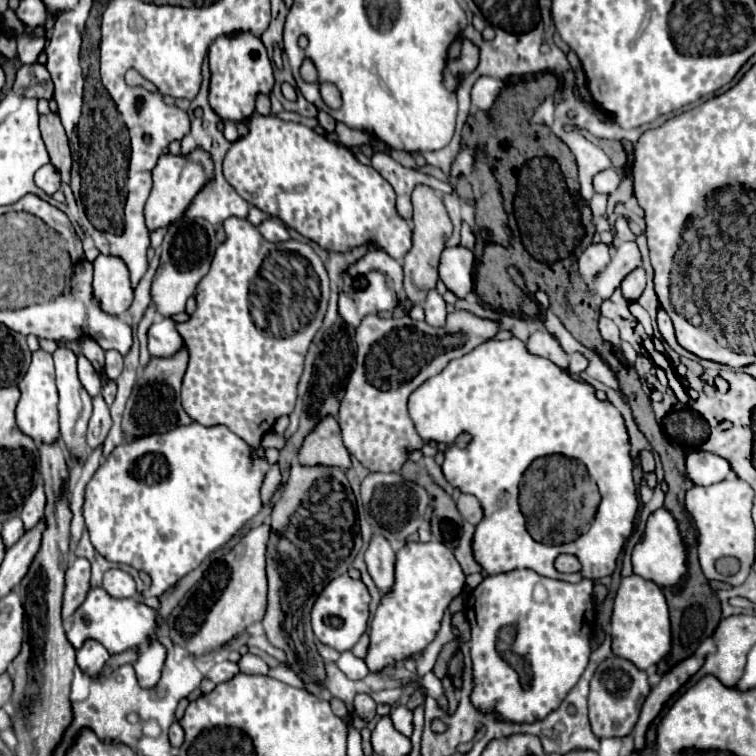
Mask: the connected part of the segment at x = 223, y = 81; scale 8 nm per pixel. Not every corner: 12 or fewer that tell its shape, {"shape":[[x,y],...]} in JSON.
{"shape":[[219,36],[209,50],[209,104],[247,120],[273,88],[263,42]]}

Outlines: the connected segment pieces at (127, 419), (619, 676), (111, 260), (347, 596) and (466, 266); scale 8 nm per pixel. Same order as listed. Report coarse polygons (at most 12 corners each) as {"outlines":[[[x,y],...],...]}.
{"outlines":[[[187,350],[151,358],[123,412],[125,440],[193,420],[179,392]],[[611,656],[591,680],[589,720],[599,740],[629,736],[651,686]],[[99,254],[95,300],[113,316],[133,302],[127,264]],[[347,574],[311,612],[317,640],[351,650],[367,630],[371,596]],[[445,248],[439,278],[457,298],[473,292],[475,256]]]}

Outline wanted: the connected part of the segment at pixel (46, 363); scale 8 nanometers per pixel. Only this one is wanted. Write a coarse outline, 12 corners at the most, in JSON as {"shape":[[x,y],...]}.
{"shape":[[33,352],[19,382],[19,428],[59,440],[59,394],[51,354]]}

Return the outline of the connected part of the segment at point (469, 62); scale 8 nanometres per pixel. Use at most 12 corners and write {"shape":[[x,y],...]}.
{"shape":[[469,40],[462,41],[461,58],[449,60],[448,69],[469,74],[479,64],[479,50]]}

